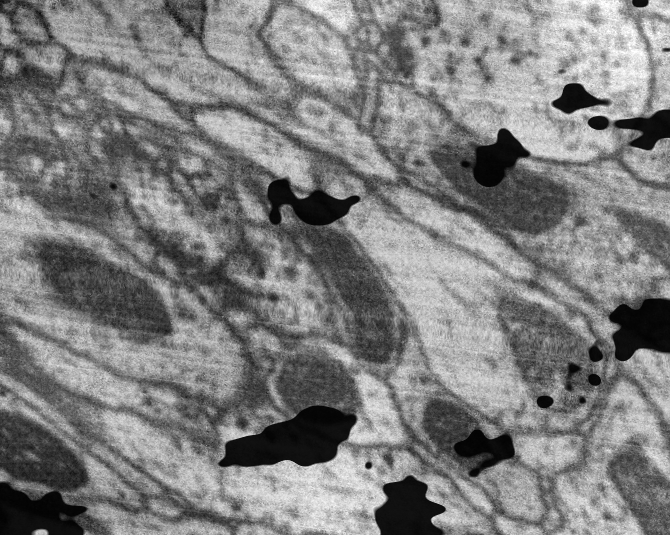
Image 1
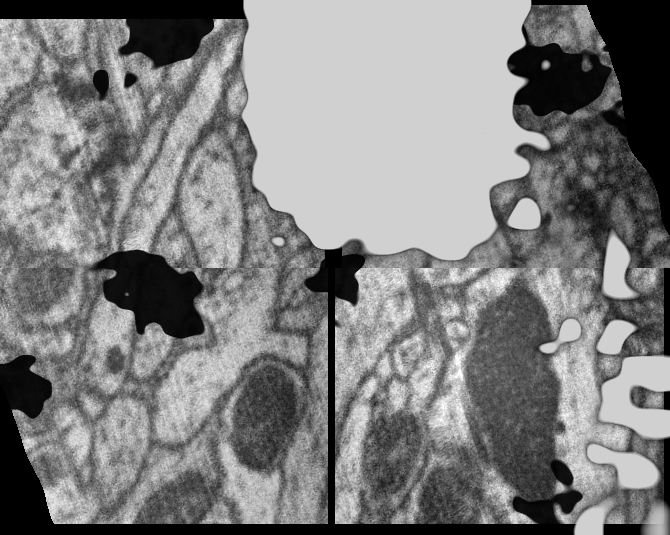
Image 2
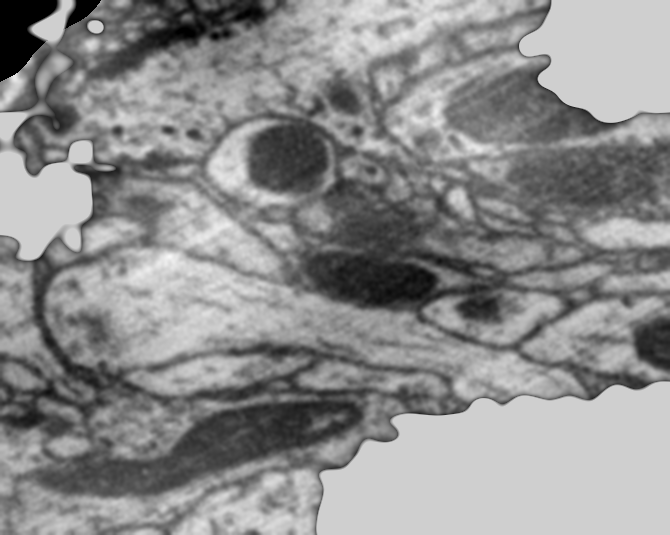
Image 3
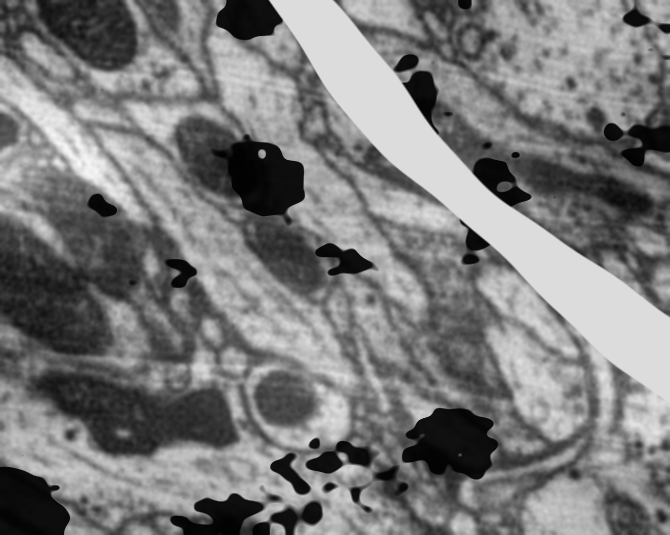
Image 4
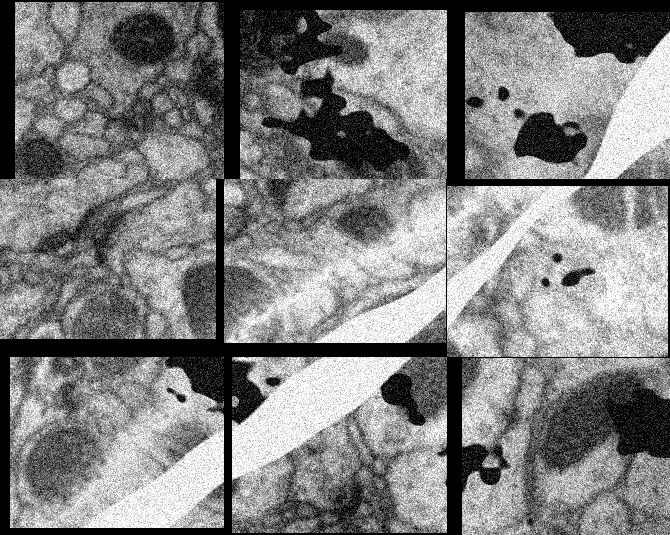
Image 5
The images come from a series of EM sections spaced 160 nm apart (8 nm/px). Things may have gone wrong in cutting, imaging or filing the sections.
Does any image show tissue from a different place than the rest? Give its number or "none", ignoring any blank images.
5

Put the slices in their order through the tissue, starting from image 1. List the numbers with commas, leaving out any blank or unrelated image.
1, 3, 4, 2

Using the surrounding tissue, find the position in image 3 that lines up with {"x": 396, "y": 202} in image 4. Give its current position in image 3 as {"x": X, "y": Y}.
{"x": 323, "y": 375}

